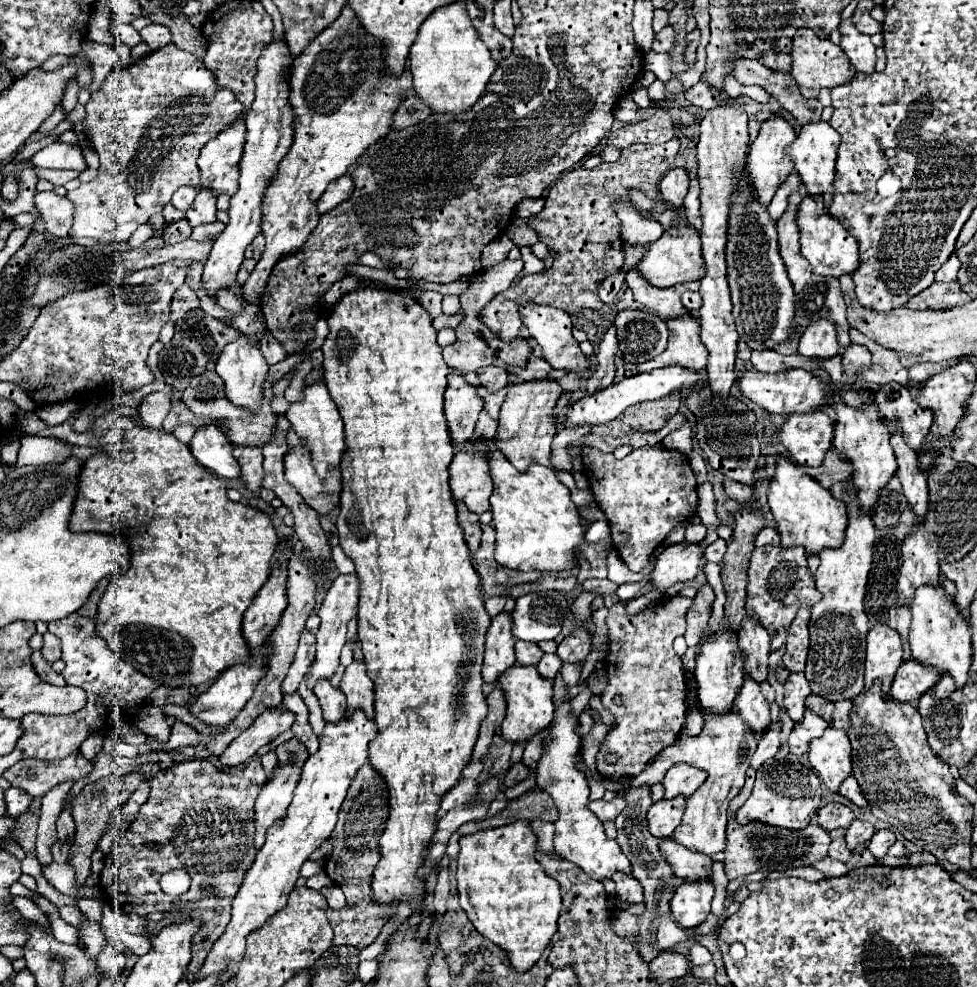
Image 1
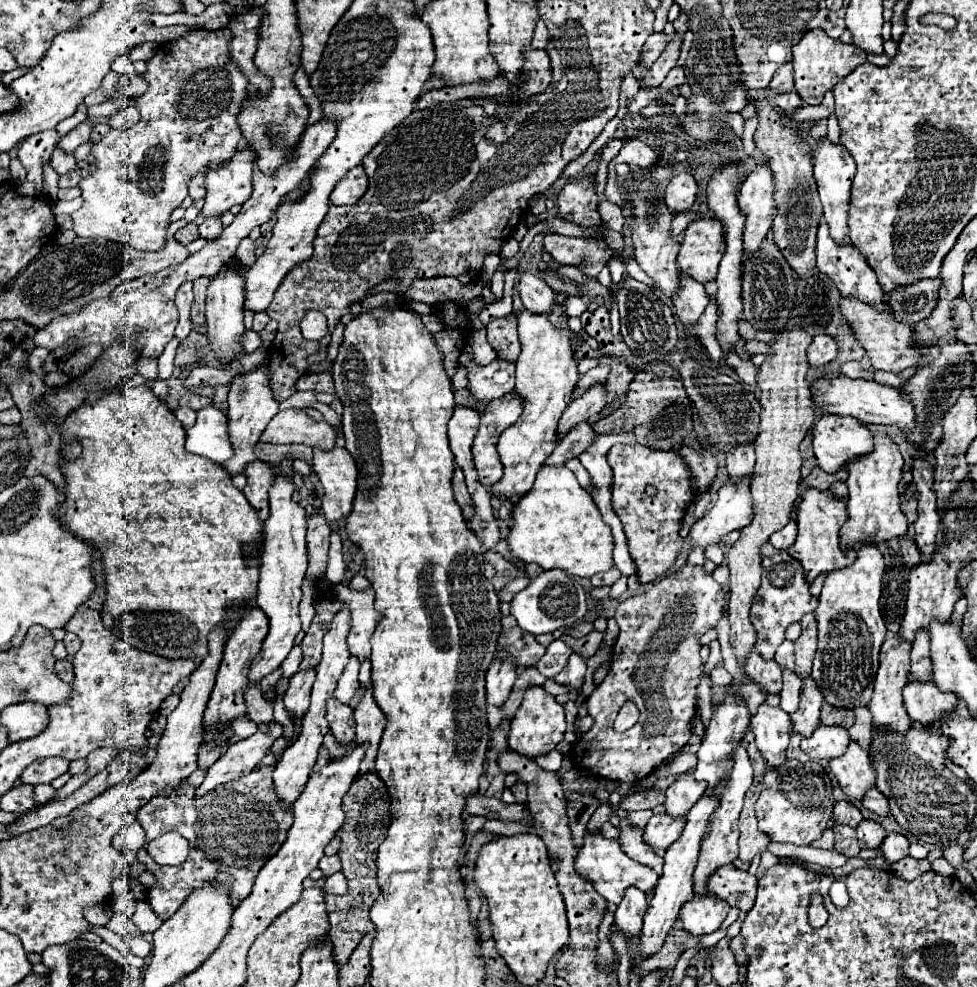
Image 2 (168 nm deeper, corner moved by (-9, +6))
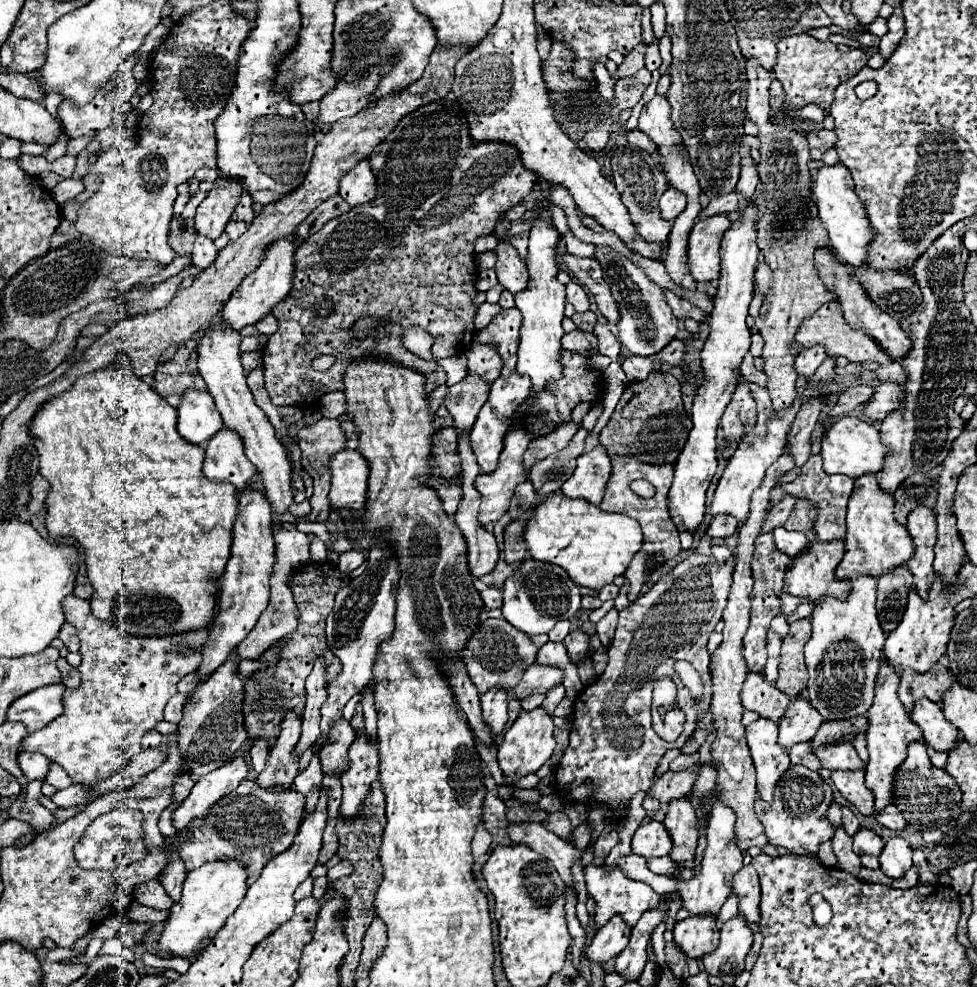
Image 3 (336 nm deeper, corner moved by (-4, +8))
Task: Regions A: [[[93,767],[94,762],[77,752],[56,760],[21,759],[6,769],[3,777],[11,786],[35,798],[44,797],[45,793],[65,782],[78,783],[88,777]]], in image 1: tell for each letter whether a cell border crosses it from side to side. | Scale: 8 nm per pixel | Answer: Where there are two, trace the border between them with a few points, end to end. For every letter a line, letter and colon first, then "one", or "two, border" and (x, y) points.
A: one

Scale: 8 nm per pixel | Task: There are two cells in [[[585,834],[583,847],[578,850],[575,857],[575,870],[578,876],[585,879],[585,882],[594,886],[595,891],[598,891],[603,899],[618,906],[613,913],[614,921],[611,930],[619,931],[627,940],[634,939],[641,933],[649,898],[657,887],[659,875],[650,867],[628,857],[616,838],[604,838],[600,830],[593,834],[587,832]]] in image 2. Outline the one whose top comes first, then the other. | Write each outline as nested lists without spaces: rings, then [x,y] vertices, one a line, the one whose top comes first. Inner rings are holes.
[[[600,830],[593,834],[587,832],[585,834],[583,847],[578,850],[575,857],[575,870],[578,872],[578,876],[585,879],[585,882],[594,886],[595,891],[598,891],[603,899],[619,905],[629,887],[637,887],[639,891],[643,891],[643,894],[649,897],[654,893],[659,881],[656,871],[628,857],[616,838],[604,838]]]
[[[637,887],[626,889],[622,902],[614,914],[612,928],[619,931],[627,940],[638,937],[643,926],[643,918],[649,906],[649,896]]]

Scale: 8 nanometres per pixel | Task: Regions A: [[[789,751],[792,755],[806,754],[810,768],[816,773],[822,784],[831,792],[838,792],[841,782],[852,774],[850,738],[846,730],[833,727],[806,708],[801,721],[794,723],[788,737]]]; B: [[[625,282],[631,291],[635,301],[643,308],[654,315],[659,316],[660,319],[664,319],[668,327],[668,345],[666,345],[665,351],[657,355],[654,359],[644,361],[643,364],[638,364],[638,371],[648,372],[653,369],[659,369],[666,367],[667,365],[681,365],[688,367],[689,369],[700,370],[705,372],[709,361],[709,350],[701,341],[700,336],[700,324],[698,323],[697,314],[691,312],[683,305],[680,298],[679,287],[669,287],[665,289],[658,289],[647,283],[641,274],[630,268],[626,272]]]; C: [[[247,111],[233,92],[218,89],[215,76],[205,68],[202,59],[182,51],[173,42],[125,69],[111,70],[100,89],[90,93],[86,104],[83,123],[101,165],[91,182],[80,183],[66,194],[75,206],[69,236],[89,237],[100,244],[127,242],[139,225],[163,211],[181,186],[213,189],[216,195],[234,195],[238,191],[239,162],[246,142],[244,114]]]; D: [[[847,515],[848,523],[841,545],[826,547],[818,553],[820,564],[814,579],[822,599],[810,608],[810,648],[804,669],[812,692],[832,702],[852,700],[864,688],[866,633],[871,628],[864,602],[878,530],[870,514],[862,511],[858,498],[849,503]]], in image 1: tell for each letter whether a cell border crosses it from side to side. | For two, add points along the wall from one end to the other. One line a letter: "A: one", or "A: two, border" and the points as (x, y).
A: two, border (828, 724), (820, 736), (813, 738), (808, 743), (807, 753)
B: two, border (697, 320), (693, 317), (683, 316), (679, 318), (672, 317), (665, 321)
C: two, border (243, 116), (235, 118), (200, 149), (197, 157), (200, 172), (198, 187)
D: one

